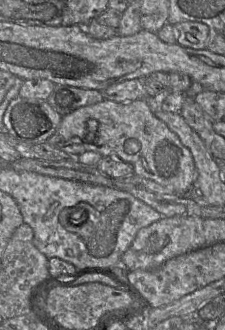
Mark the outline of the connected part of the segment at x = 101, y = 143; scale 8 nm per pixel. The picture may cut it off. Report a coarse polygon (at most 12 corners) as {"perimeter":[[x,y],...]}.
{"perimeter":[[147,97],[62,116],[47,142],[118,157],[188,195],[190,150]]}

